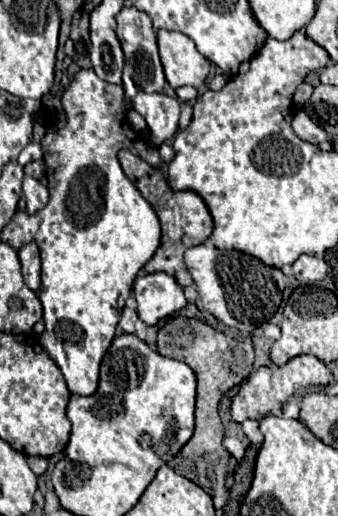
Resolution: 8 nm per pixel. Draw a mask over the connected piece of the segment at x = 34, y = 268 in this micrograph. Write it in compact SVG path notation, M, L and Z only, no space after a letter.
M34 242L22 246L18 250L20 256L20 264L22 264L22 276L26 286L38 294L40 290L40 254L38 254L38 246Z

